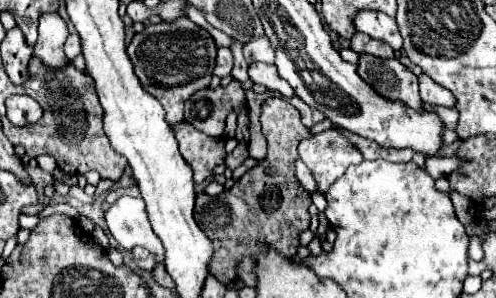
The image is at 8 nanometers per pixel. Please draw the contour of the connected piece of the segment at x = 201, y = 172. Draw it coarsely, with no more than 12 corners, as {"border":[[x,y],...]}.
{"border":[[189,122],[173,128],[197,184],[225,164],[223,136],[201,134]]}

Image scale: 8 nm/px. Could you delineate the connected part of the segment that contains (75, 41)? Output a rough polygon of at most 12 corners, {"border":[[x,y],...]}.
{"border":[[79,34],[65,42],[65,56],[73,60],[81,54]]}

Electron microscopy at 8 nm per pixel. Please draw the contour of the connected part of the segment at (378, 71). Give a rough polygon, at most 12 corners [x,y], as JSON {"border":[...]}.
{"border":[[361,54],[377,94],[423,110],[417,76],[397,58]]}

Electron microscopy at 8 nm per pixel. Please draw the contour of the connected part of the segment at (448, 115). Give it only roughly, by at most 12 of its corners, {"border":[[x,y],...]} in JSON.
{"border":[[435,108],[435,114],[443,118],[445,128],[457,128],[455,108]]}

